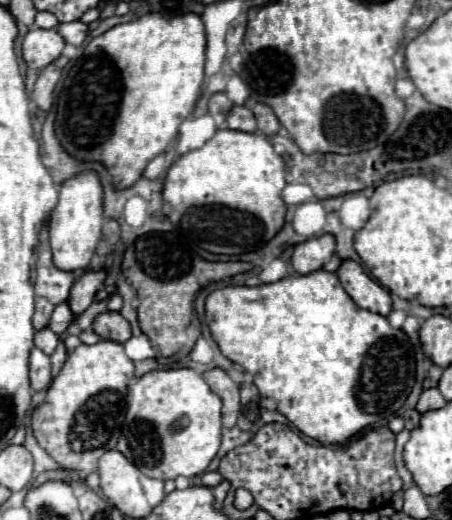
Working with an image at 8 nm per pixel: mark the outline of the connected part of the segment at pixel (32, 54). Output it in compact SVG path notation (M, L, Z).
M30 29L24 37L22 57L28 69L40 71L62 53L64 45L64 39L54 29Z

